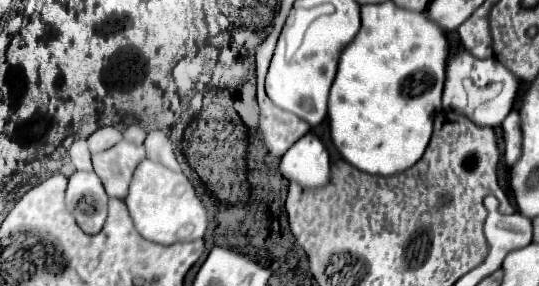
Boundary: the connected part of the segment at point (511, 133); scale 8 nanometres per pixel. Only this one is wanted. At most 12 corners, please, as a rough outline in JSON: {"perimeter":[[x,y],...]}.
{"perimeter":[[519,113],[503,121],[505,169],[513,169],[521,151]]}

